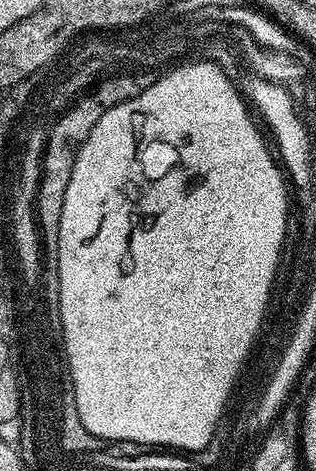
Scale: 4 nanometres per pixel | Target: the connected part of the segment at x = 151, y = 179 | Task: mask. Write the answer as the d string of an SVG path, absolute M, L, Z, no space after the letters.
M201 59L171 68L144 92L105 111L75 155L75 165L68 179L67 191L64 192L59 221L62 339L76 409L91 438L139 441L142 445L148 445L144 447L171 445L174 449L205 450L214 429L224 416L234 381L250 354L250 348L254 346L254 337L262 327L262 318L267 316L267 298L271 296L274 287L275 273L278 272L288 228L288 185L286 181L282 182L283 170L278 165L274 166L276 157L271 146L269 149L265 139L258 134L241 95L234 90L226 74L225 68Z

